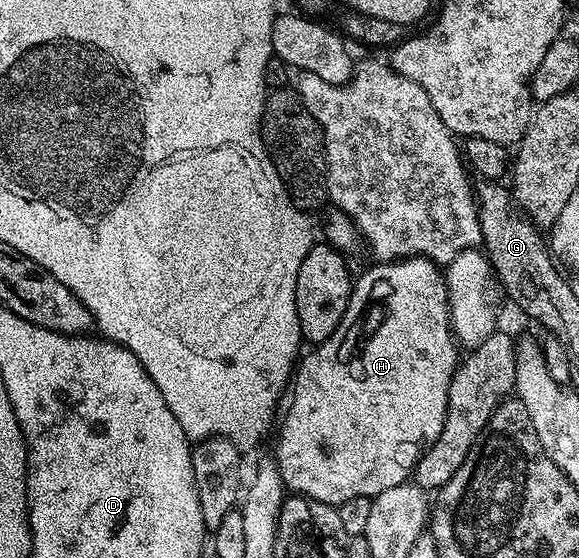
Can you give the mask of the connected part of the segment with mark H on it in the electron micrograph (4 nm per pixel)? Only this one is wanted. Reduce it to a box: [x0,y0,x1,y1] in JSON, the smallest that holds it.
[276,259,460,505]

